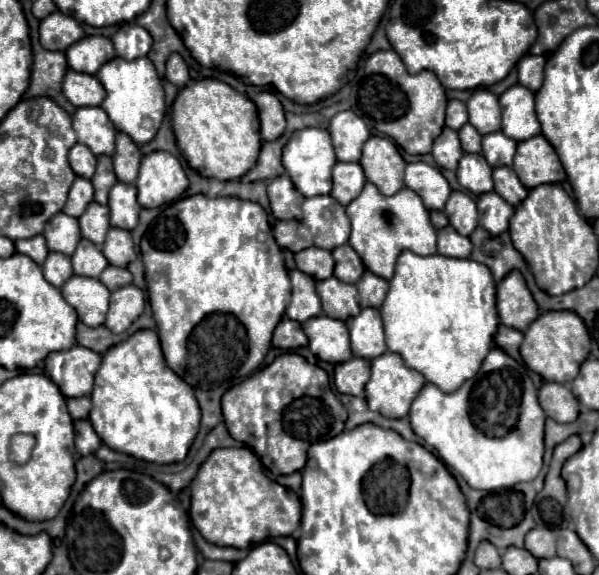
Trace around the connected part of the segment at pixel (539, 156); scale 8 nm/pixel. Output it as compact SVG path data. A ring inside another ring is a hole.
M541 134L517 142L513 170L525 188L535 188L539 184L559 184L567 178L557 152Z

